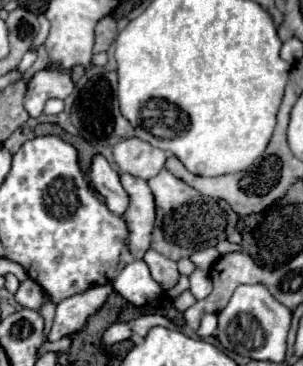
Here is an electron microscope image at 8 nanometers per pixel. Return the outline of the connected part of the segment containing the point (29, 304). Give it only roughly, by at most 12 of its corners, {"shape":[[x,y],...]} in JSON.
{"shape":[[30,278],[20,282],[16,300],[24,308],[40,310],[44,290]]}

